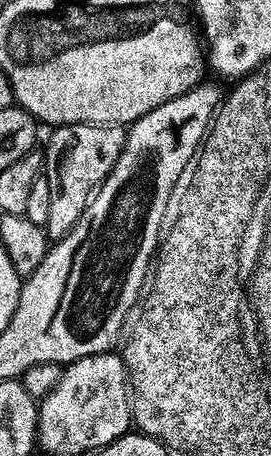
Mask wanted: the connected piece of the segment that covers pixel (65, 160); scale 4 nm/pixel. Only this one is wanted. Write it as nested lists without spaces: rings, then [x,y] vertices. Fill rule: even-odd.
[[[72,123],[66,127],[58,126],[54,131],[57,132],[50,137],[49,148],[43,151],[43,167],[47,172],[51,189],[51,213],[47,224],[47,235],[50,240],[56,241],[67,235],[77,224],[81,214],[87,210],[90,199],[111,173],[115,161],[119,161],[119,153],[125,144],[127,131],[124,126],[104,123]]]

